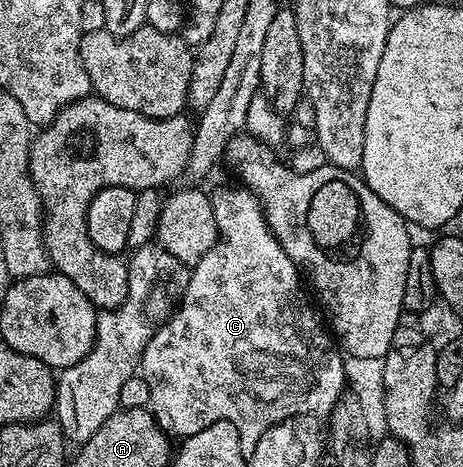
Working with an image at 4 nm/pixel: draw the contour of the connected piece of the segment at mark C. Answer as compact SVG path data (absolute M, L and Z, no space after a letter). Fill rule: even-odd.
M234 184L231 190L213 191L210 203L218 225L218 242L189 271L190 283L187 284L186 291L182 294L182 303L179 306L177 303L176 309L167 318L166 323L154 333L152 340L148 340L148 344L142 353L142 365L140 367L141 378L150 386L150 406L156 411L159 426L169 431L171 435L178 434L179 439L191 438L196 432L208 428L208 424L228 422L228 416L238 414L238 408L246 406L248 404L246 400L250 400L246 384L248 384L248 376L252 376L252 374L244 374L246 368L252 368L252 364L258 364L258 360L262 360L262 352L266 350L266 344L282 344L282 338L288 340L288 336L290 336L288 322L310 320L311 312L316 309L315 303L309 302L306 299L305 292L302 291L304 282L300 277L299 267L294 265L293 260L284 252L284 248L276 240L276 236L266 219L266 213L263 212L262 205L258 203L256 195L251 190Z

